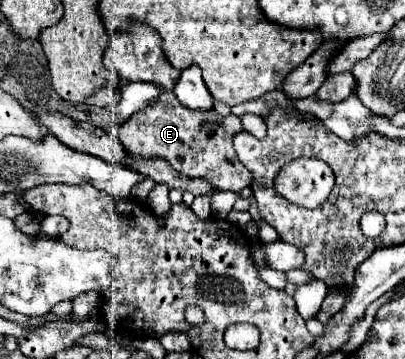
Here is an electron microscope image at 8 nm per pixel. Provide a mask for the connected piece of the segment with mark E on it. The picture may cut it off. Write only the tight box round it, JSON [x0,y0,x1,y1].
[119,91,253,191]

